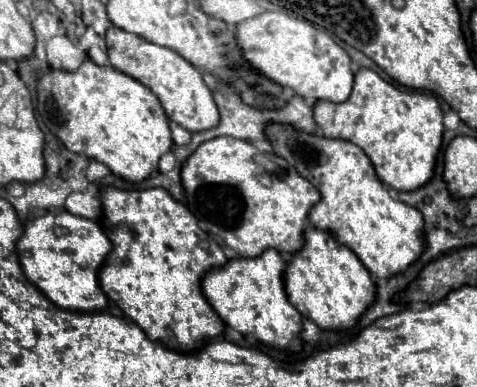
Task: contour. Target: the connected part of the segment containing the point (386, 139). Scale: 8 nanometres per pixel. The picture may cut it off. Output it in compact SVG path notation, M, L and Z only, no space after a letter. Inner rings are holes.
M361 68L355 74L355 84L353 84L353 92L351 96L341 102L341 104L333 104L329 100L319 100L315 102L313 108L313 118L319 124L321 132L327 138L339 138L339 140L349 140L353 144L357 144L373 162L377 178L399 190L399 192L409 192L413 188L421 188L421 184L427 184L433 176L433 168L435 168L435 158L437 152L441 148L441 138L443 138L444 114L437 97L431 92L418 92L401 90L397 85L383 80L377 72L369 70L369 68Z

